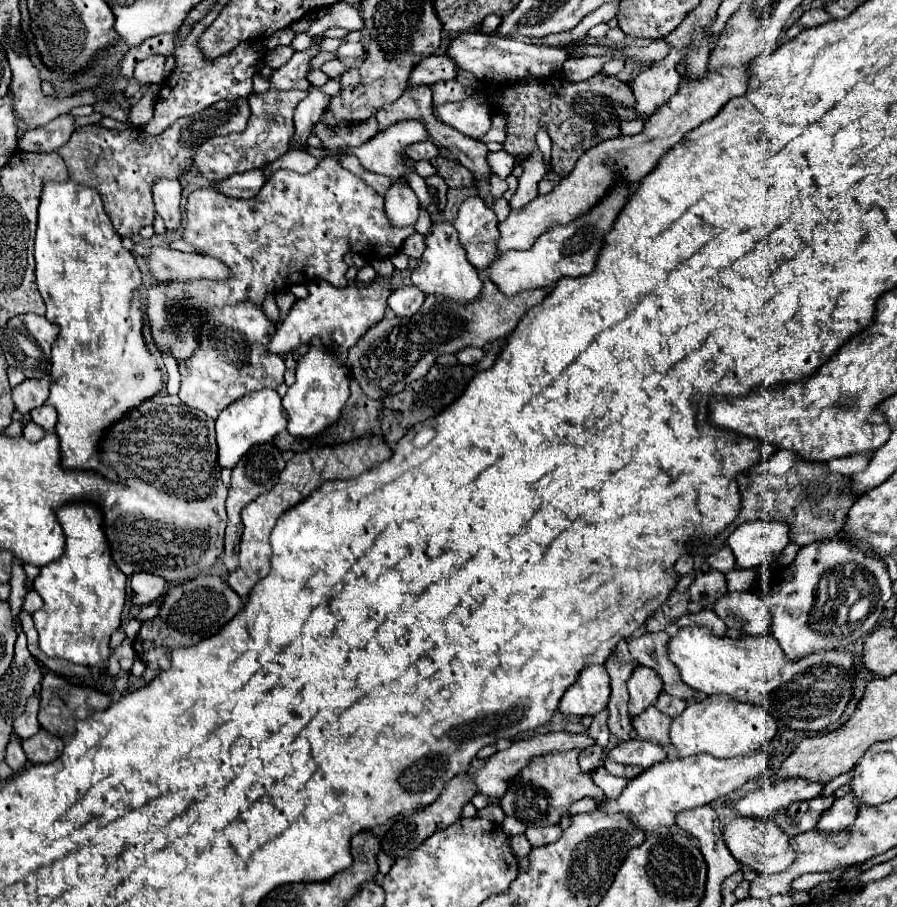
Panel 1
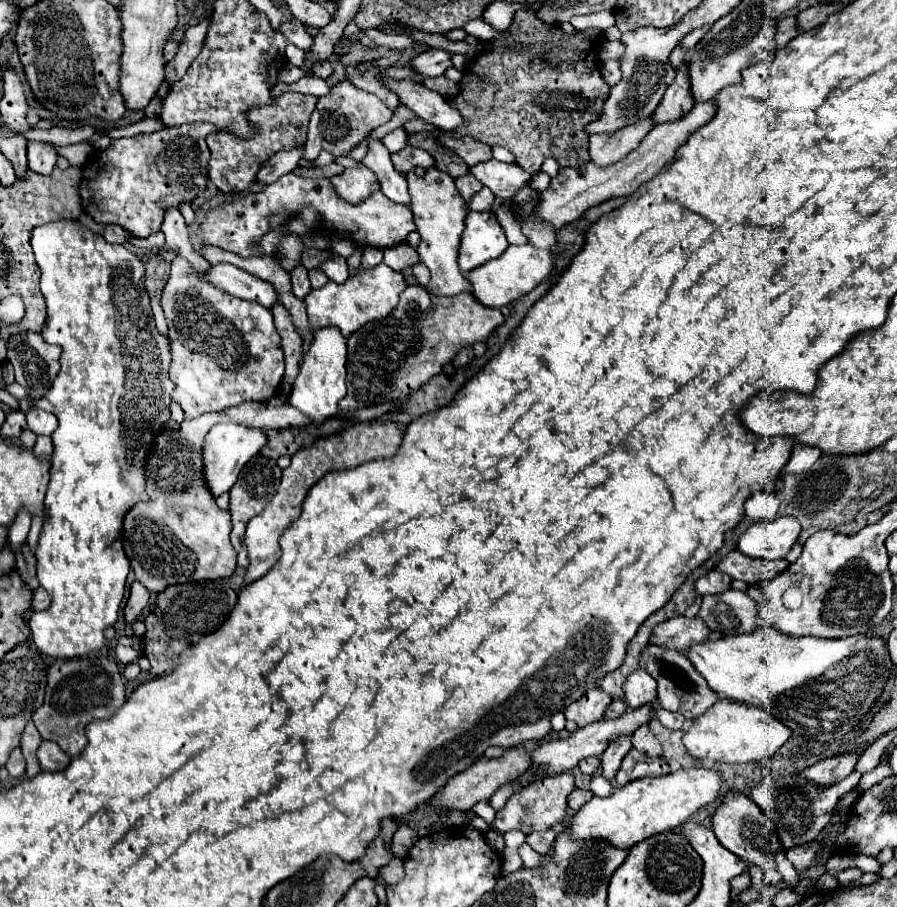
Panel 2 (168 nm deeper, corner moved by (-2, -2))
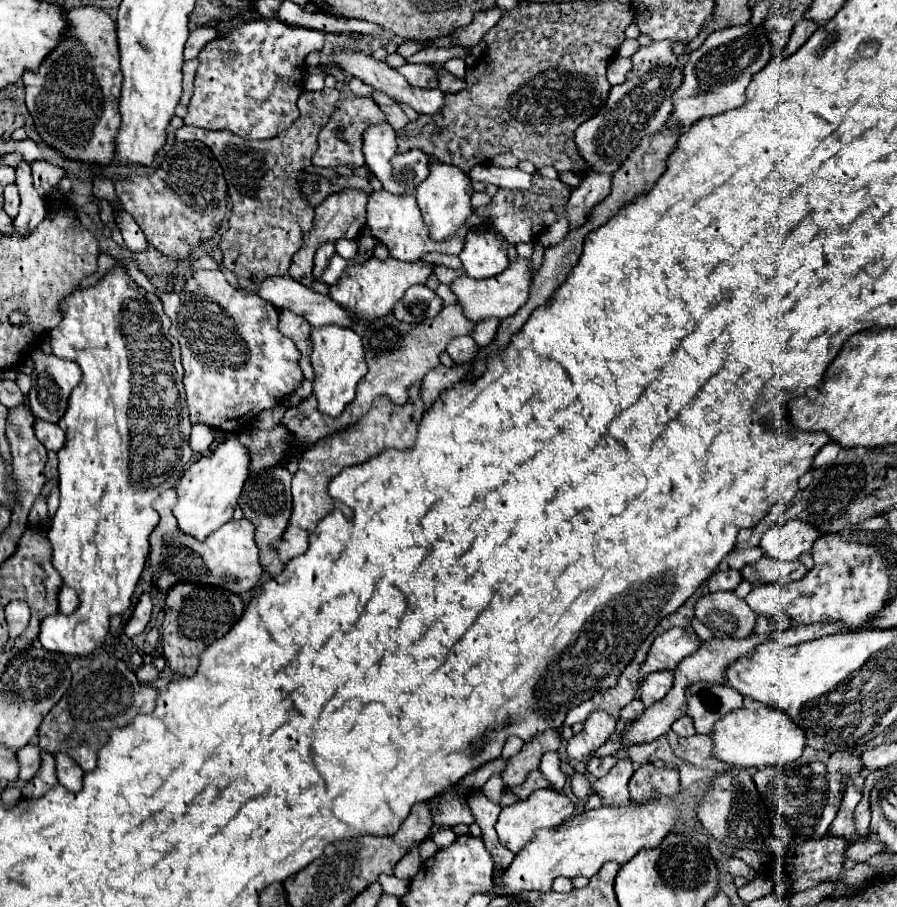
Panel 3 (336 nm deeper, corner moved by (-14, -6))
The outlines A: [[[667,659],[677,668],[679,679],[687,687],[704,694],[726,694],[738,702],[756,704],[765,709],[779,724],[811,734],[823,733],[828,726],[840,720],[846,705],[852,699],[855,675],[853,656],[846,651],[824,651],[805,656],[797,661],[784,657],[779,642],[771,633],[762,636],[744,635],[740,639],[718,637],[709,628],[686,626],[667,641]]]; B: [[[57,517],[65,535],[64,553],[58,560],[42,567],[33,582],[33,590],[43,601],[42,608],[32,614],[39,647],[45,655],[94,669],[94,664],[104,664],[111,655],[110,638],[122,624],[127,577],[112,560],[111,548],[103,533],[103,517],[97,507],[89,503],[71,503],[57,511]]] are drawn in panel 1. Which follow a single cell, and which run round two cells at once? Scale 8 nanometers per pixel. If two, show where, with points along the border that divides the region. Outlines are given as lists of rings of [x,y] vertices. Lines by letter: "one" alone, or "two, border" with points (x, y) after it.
A: one
B: one

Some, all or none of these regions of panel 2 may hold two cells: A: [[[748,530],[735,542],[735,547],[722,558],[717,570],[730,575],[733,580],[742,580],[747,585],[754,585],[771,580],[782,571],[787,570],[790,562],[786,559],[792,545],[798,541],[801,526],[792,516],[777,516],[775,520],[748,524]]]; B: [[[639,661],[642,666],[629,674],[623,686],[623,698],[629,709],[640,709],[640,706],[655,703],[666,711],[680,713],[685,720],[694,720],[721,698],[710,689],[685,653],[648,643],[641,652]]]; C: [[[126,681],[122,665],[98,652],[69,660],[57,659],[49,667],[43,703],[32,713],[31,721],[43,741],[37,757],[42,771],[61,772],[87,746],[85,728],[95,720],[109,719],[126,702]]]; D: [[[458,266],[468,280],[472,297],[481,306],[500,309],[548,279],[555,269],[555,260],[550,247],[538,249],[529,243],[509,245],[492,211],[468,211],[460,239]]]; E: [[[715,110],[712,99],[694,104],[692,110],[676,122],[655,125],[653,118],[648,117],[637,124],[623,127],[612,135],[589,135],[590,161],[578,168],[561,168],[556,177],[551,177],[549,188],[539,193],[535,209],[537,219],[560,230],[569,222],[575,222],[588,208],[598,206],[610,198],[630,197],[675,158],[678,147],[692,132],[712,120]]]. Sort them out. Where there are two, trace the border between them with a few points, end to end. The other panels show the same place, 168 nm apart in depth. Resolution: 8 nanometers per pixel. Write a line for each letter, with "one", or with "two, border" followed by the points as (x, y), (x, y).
A: two, border (735, 547), (750, 557), (761, 557), (769, 560), (784, 559)
B: two, border (641, 666), (656, 682), (655, 702)
C: two, border (43, 740), (54, 741), (71, 758)
D: two, border (508, 244), (503, 252), (494, 259), (489, 259), (464, 273)
E: two, border (655, 125), (635, 148), (618, 161), (604, 167), (599, 167), (590, 161)

